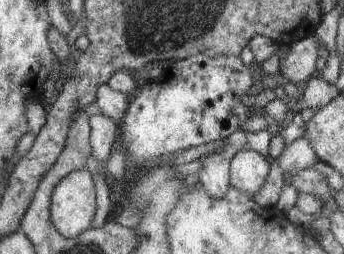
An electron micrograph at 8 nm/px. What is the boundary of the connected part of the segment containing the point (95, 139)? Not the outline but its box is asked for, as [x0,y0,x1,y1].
[86,103,117,162]

